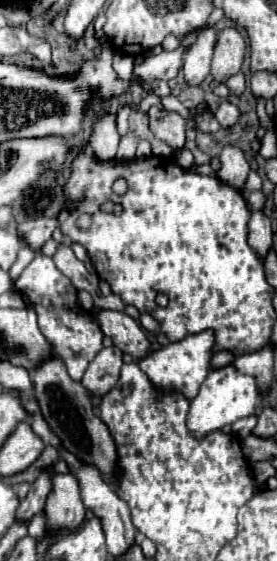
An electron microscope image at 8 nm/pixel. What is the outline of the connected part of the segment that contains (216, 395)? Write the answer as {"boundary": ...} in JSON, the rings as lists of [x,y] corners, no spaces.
{"boundary":[[[226,366],[220,370],[210,370],[206,380],[200,386],[198,396],[190,402],[186,426],[188,426],[190,434],[200,440],[214,430],[222,430],[224,426],[234,424],[236,420],[254,414],[256,406],[258,406],[258,388],[256,388],[256,380],[252,376],[240,374],[232,366]]]}

